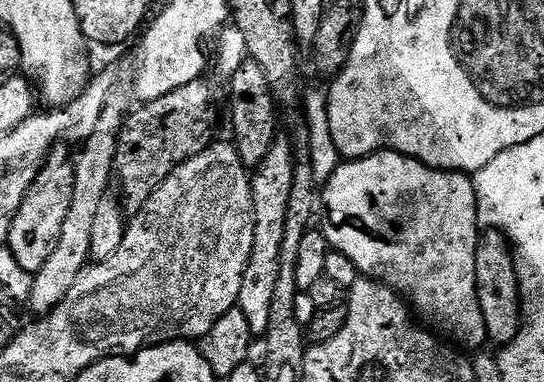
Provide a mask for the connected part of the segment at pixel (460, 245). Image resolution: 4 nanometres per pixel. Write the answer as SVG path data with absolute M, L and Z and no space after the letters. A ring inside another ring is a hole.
M379 150L371 153L369 157L353 158L338 166L331 175L328 185L323 193L320 193L320 205L324 207L322 213L322 231L325 239L333 250L344 254L357 268L359 274L365 278L376 280L387 288L403 295L405 300L410 301L415 314L423 313L434 325L439 325L442 329L447 329L450 333L455 333L460 340L466 341L466 345L473 351L481 350L482 344L487 344L486 320L479 307L478 301L478 239L480 236L480 226L478 223L478 204L476 203L475 187L473 178L469 174L459 173L457 170L434 169L422 161L413 157L406 157L397 150Z

